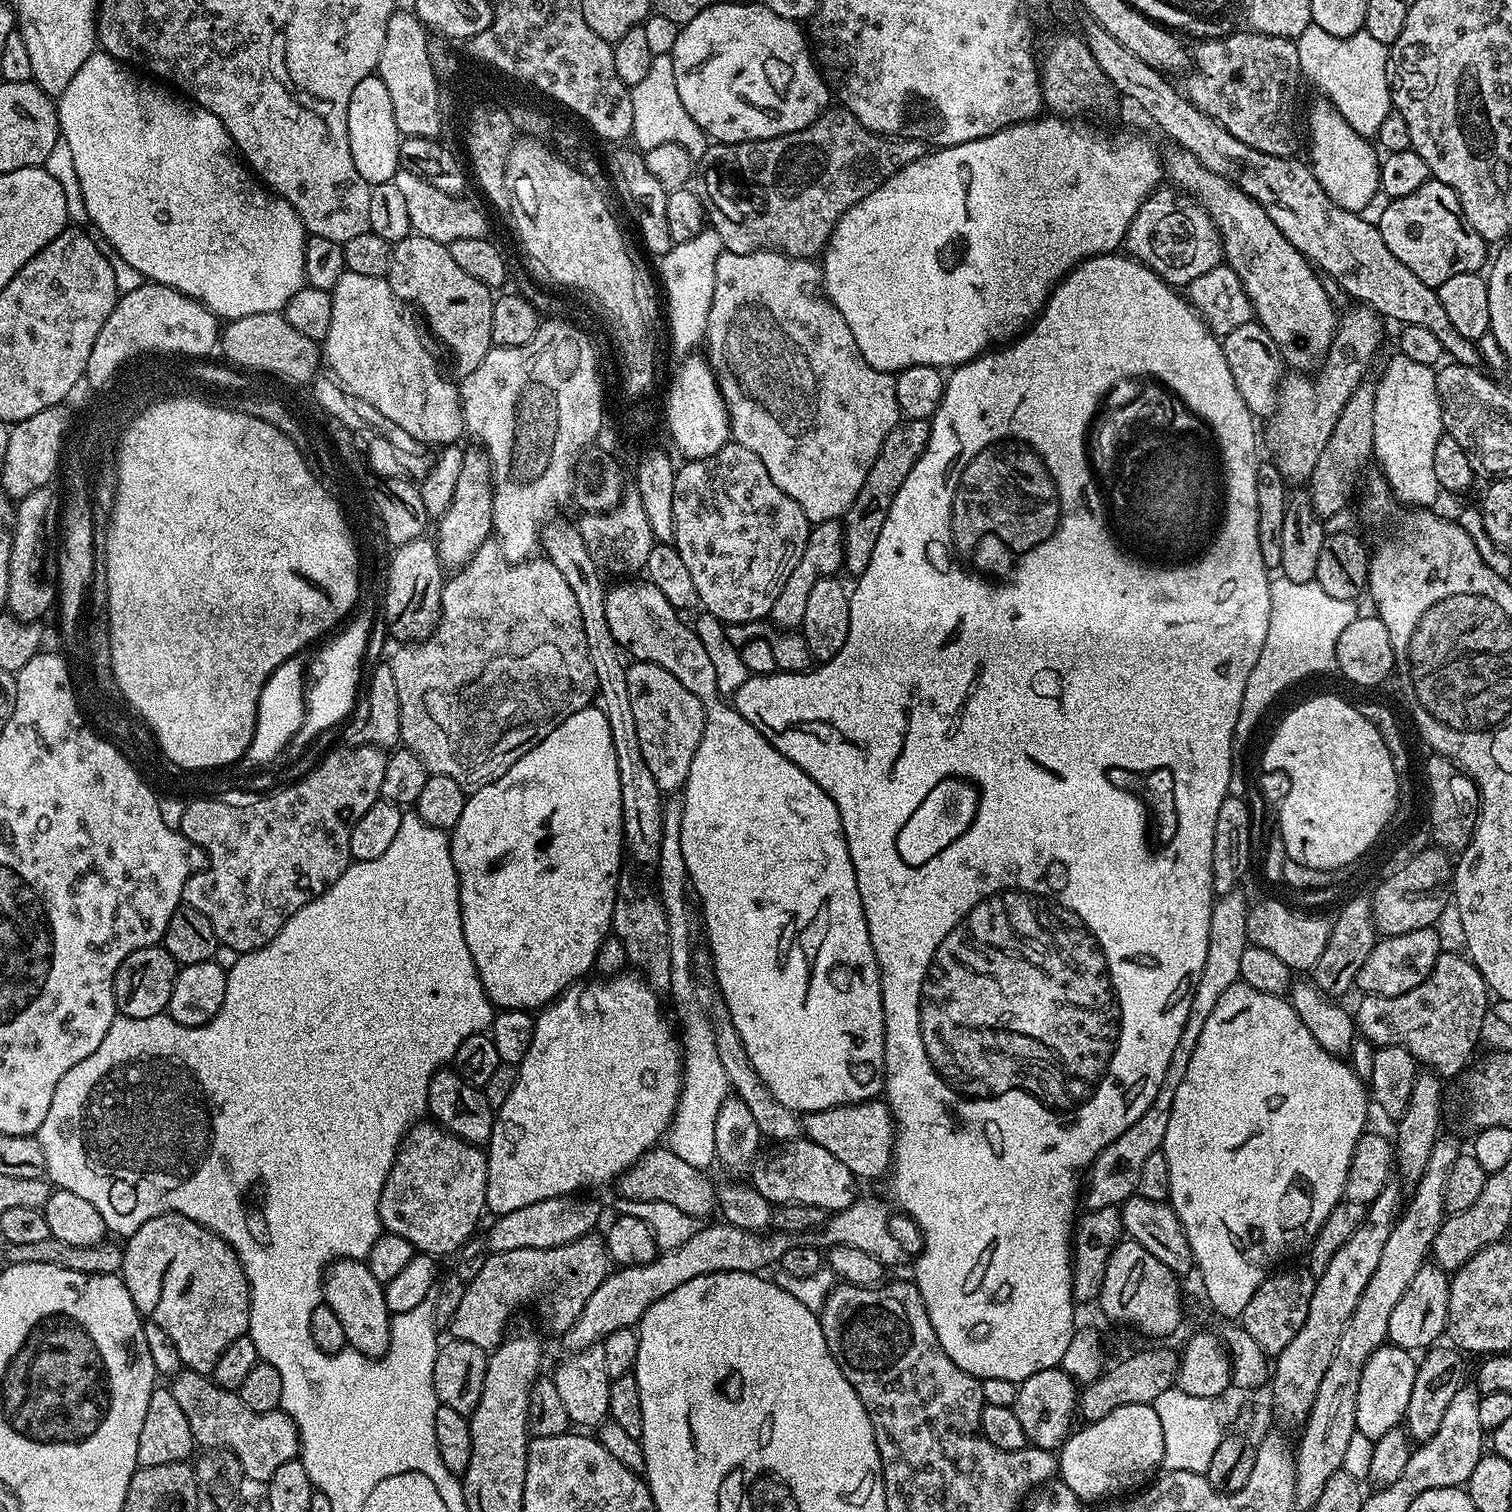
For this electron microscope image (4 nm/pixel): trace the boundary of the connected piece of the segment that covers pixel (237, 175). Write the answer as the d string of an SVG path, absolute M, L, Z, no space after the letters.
M97 50L90 54L90 58L86 58L86 62L82 62L82 67L78 69L78 74L74 74L74 78L70 78L70 82L66 86L66 90L58 98L56 113L60 119L60 135L66 142L66 146L70 146L70 154L74 157L74 170L78 174L78 186L82 186L82 198L86 202L86 214L90 224L93 224L99 235L106 238L106 242L110 242L110 246L114 246L114 250L118 250L118 254L122 258L122 262L126 262L130 266L134 266L134 270L138 270L138 274L142 274L145 281L161 284L162 286L170 286L174 290L178 290L182 294L186 294L190 298L194 298L198 302L205 304L218 318L225 321L237 320L238 318L246 318L246 314L266 314L267 312L280 312L290 302L290 298L294 298L294 294L298 294L298 290L305 287L304 267L306 266L306 248L308 246L308 236L304 231L304 223L299 214L294 210L294 206L290 206L290 202L286 202L283 198L276 195L275 192L269 190L249 169L246 167L243 159L236 151L236 144L230 138L230 134L226 130L226 126L222 126L222 122L218 118L214 118L214 114L210 114L210 110L206 110L198 103L191 99L185 98L183 95L177 94L171 87L165 86L163 83L157 82L155 79L149 78L147 75L135 76L131 72L129 65L122 60L116 60L103 50Z

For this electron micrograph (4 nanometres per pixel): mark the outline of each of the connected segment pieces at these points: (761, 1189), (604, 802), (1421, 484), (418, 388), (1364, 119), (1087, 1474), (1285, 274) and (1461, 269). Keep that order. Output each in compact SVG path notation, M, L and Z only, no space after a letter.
M807 1138L786 1140L775 1145L773 1152L765 1151L753 1164L750 1183L772 1205L813 1204L823 1208L825 1213L841 1212L858 1198L857 1177L830 1150L822 1150Z
M589 706L570 714L534 750L522 754L502 778L494 778L486 786L475 789L462 806L462 818L458 818L450 832L452 861L460 883L460 909L462 910L462 934L466 934L466 946L474 958L474 966L482 978L482 986L497 1009L522 1008L540 1010L561 996L568 987L583 981L593 971L598 946L612 932L612 915L616 901L616 888L620 884L622 869L620 859L625 859L624 819L622 818L622 790L618 786L618 758L614 758L614 743L610 725L600 706Z
M1396 354L1387 364L1380 380L1375 383L1374 448L1373 457L1379 462L1381 475L1391 495L1409 507L1433 507L1442 489L1438 486L1434 471L1435 447L1444 435L1441 402L1437 392L1436 372L1433 367Z
M346 270L342 278L338 278L338 286L332 289L331 294L332 321L322 341L322 356L327 367L329 364L333 368L329 369L336 379L358 399L370 402L370 406L378 406L378 410L382 410L390 422L402 426L402 430L420 441L421 445L455 445L460 440L459 436L463 437L466 432L459 387L447 375L444 377L440 373L419 330L404 317L402 301L396 297L394 290L390 290L387 279L382 276L370 278L366 274Z
M1308 24L1300 36L1295 37L1298 62L1305 81L1320 91L1319 95L1333 104L1358 134L1375 137L1388 112L1393 111L1390 87L1389 45L1370 38L1368 32L1356 32L1346 38L1326 34L1322 26Z
M1132 1403L1132 1404L1123 1404L1123 1406L1117 1408L1117 1410L1112 1410L1110 1414L1106 1414L1106 1416L1102 1419L1098 1419L1096 1421L1091 1421L1087 1423L1084 1429L1077 1429L1074 1433L1071 1433L1061 1445L1061 1448L1058 1452L1058 1474L1060 1479L1064 1484L1069 1486L1070 1490L1072 1490L1076 1497L1081 1500L1081 1503L1088 1504L1088 1502L1099 1502L1111 1499L1112 1496L1118 1492L1124 1492L1126 1490L1133 1491L1138 1487L1141 1487L1154 1473L1152 1473L1156 1468L1160 1468L1163 1465L1164 1454L1165 1454L1165 1435L1162 1434L1162 1424L1158 1419L1158 1414L1153 1405L1149 1404L1140 1404L1140 1403Z
M1173 147L1173 152L1169 156L1165 155L1162 160L1162 168L1173 185L1179 191L1187 192L1198 203L1207 210L1210 218L1215 222L1217 230L1220 231L1220 240L1224 243L1223 259L1229 268L1238 274L1242 286L1252 303L1252 310L1255 319L1274 338L1274 342L1280 348L1281 357L1286 361L1289 369L1300 374L1308 374L1319 369L1323 364L1325 356L1328 354L1328 347L1332 345L1332 339L1336 336L1336 325L1338 323L1338 312L1332 309L1332 300L1328 297L1329 289L1320 281L1317 269L1309 264L1307 258L1270 222L1270 214L1250 198L1238 186L1234 186L1226 178L1206 170L1194 154L1190 154L1185 148Z
M1429 178L1422 186L1418 186L1418 190L1414 190L1414 194L1406 194L1397 200L1389 199L1387 203L1380 212L1380 220L1378 219L1382 242L1386 242L1386 250L1390 250L1390 254L1394 254L1394 258L1398 258L1398 262L1402 262L1406 270L1418 274L1422 282L1437 289L1442 282L1446 282L1446 278L1454 278L1454 274L1480 272L1485 267L1489 259L1488 252L1484 249L1487 248L1486 242L1464 221L1458 194L1454 194L1450 186Z

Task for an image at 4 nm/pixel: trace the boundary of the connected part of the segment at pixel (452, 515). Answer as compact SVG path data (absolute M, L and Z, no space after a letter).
M472 446L462 458L462 468L458 472L453 498L449 508L438 517L436 528L436 553L441 565L448 570L456 570L469 564L476 551L492 535L492 515L494 514L494 490L492 489L492 467L483 448Z

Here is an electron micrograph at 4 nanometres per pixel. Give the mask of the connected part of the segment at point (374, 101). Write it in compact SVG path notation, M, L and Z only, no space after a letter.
M378 74L362 78L350 94L348 111L348 133L350 134L350 154L354 154L354 167L358 174L366 178L368 184L387 184L395 181L396 173L401 167L401 135L394 122L394 102L390 102L390 93L386 82Z

